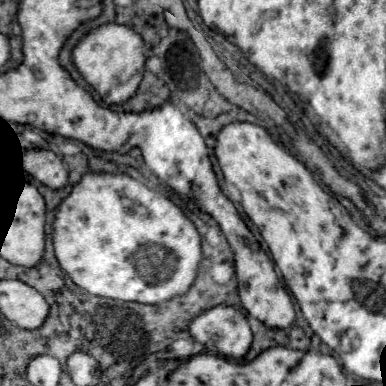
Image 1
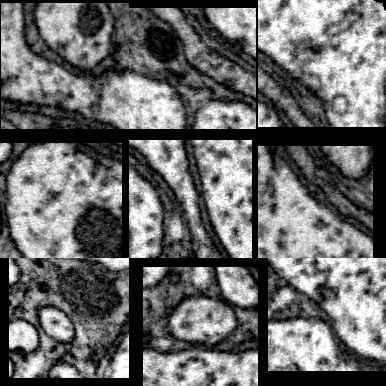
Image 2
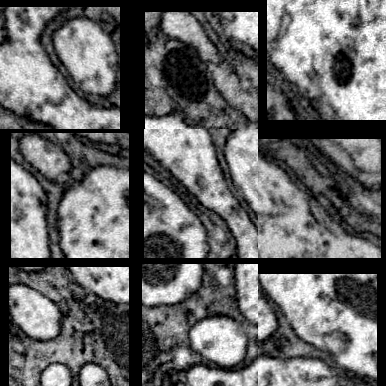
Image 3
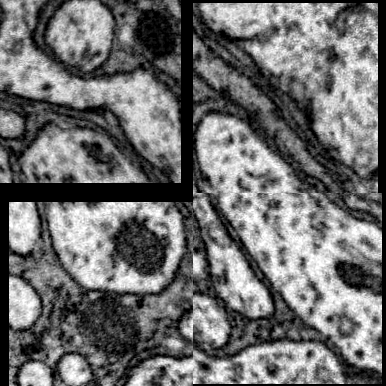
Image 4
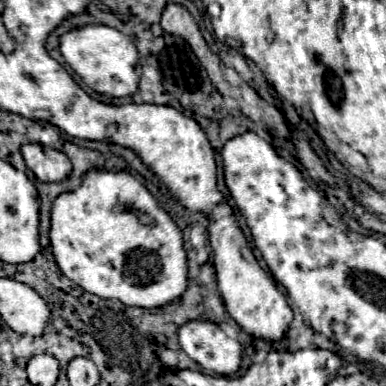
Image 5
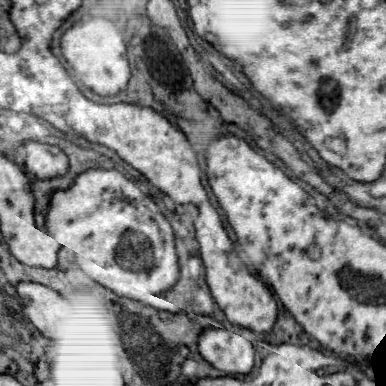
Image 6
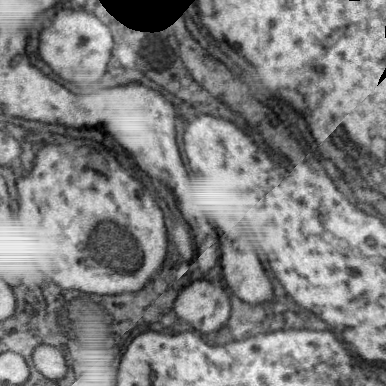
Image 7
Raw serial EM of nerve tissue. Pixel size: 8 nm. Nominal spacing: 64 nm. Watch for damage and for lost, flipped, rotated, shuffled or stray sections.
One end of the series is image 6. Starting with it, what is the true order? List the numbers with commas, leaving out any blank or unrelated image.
6, 5, 3, 1, 4, 7, 2

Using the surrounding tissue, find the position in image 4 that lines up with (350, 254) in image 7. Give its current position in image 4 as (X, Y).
(348, 256)

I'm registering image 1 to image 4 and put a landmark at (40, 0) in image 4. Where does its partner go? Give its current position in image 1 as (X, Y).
(59, 23)

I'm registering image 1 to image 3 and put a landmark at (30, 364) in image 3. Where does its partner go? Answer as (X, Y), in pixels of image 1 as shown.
(22, 358)

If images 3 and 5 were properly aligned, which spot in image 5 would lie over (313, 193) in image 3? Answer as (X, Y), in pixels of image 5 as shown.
(325, 189)

